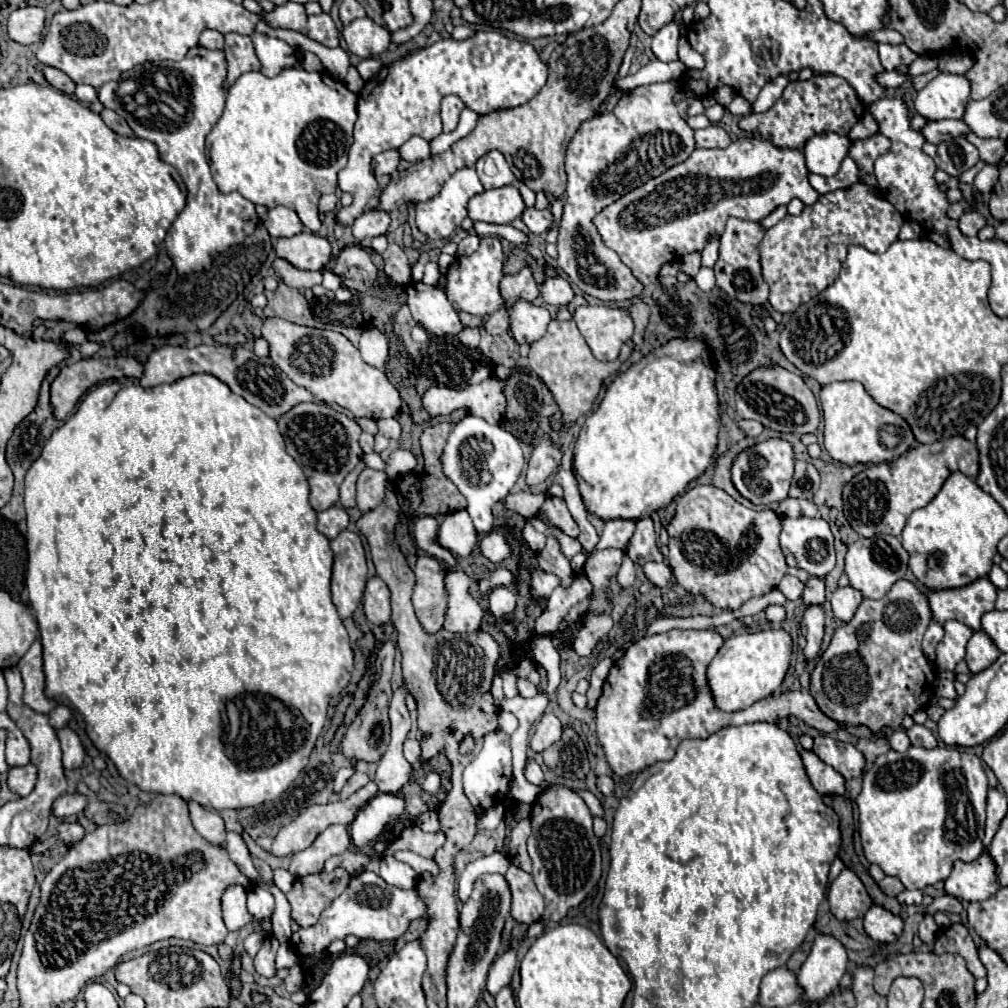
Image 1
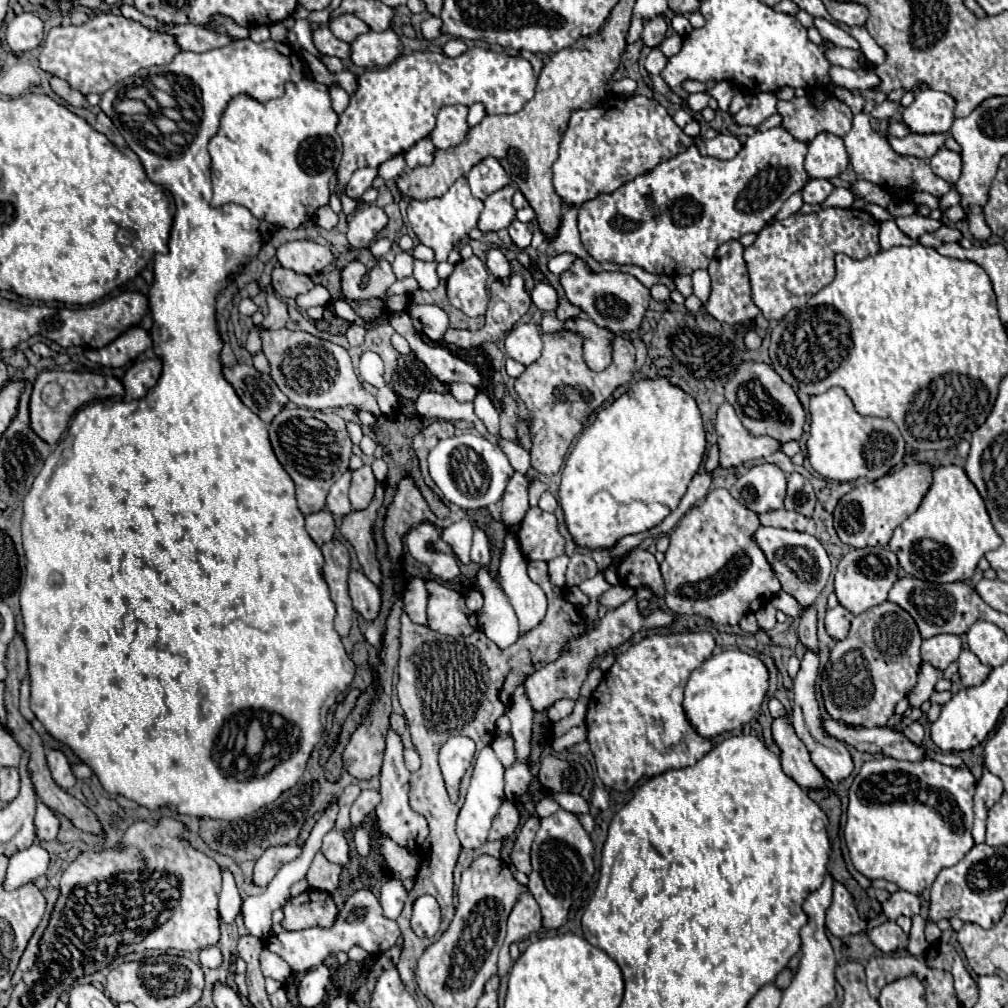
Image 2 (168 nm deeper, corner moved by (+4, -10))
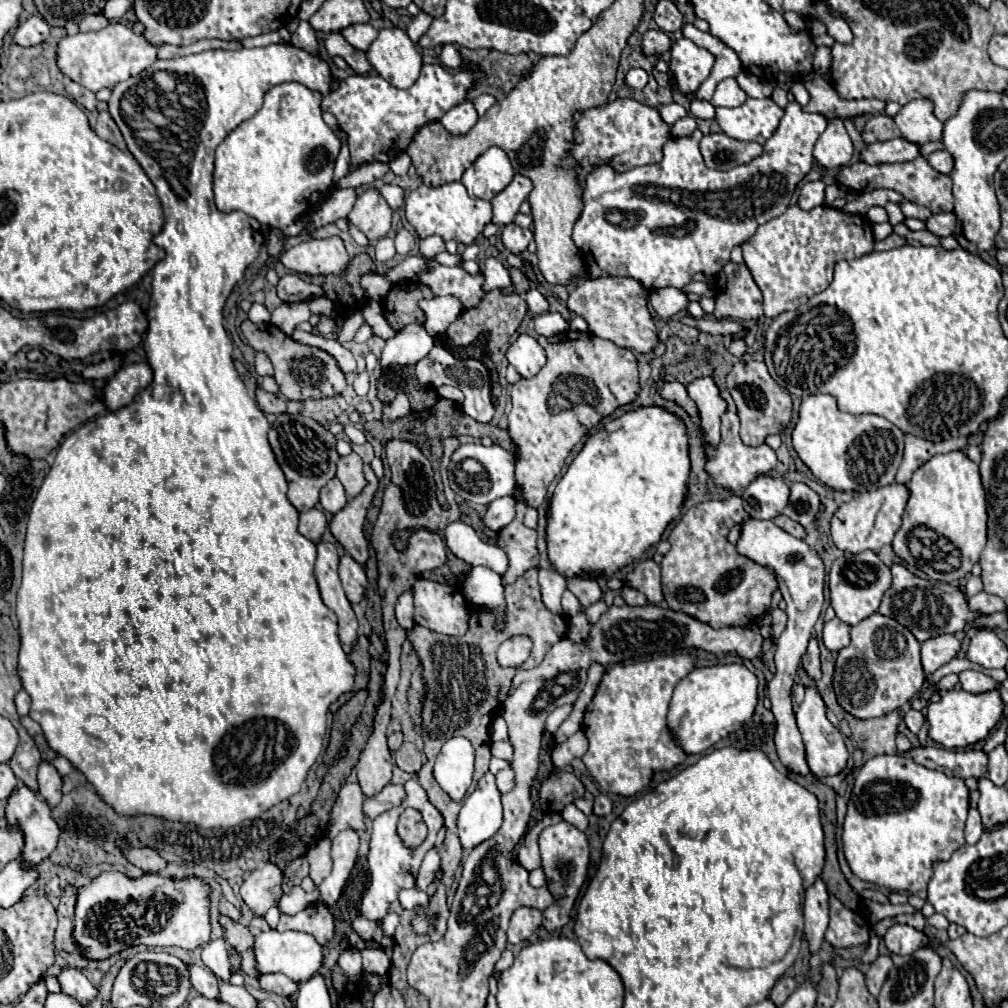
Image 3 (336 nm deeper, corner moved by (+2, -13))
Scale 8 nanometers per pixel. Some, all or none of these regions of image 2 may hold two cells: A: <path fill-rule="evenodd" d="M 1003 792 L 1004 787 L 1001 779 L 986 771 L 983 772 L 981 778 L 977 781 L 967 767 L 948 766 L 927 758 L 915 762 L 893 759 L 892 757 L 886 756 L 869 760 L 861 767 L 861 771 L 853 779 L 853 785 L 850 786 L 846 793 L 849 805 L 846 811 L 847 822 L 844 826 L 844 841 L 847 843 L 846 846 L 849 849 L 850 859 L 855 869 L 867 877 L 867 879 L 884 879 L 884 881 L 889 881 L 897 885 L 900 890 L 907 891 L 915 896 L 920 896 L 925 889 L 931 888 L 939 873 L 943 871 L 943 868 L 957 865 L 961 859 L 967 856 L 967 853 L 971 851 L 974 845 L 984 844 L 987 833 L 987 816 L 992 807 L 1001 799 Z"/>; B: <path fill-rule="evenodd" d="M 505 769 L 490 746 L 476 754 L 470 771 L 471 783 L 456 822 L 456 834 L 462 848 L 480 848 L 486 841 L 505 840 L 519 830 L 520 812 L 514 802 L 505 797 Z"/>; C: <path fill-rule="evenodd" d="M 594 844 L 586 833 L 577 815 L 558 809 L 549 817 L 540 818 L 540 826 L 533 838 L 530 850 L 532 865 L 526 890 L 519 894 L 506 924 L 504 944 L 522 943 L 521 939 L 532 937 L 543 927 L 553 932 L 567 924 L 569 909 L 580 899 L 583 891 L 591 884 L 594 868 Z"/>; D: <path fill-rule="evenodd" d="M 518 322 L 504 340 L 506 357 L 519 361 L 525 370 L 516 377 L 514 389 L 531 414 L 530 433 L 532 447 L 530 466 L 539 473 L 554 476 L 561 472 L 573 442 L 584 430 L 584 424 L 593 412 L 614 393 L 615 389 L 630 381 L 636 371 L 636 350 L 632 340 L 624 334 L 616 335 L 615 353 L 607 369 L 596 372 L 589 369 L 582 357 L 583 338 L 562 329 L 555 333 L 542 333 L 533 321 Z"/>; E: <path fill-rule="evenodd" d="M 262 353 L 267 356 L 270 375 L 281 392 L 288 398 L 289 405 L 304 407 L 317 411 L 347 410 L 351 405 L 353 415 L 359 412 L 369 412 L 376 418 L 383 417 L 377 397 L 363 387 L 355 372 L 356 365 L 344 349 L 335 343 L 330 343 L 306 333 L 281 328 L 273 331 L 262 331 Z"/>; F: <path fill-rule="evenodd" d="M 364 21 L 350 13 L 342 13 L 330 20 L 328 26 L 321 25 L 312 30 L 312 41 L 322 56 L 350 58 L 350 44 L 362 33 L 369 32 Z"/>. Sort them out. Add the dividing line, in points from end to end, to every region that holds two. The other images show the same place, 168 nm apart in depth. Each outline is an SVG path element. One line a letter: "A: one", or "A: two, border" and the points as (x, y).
A: two, border (978, 781), (973, 793), (973, 824), (971, 830), (972, 839), (975, 844)
B: two, border (505, 799), (498, 807), (490, 824), (487, 834), (489, 840)
C: two, border (527, 888), (538, 905), (542, 926)
D: two, border (542, 333), (540, 354), (535, 360), (525, 366)
E: one
F: two, border (328, 26), (338, 38), (349, 44)

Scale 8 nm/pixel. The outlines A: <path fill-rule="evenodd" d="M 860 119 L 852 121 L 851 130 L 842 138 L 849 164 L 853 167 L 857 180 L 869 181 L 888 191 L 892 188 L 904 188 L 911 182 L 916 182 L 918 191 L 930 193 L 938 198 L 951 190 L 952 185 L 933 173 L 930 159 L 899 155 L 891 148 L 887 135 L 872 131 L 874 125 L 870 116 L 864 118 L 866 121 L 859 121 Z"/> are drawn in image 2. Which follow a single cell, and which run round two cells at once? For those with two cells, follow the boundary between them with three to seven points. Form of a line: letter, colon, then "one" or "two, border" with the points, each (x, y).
A: one

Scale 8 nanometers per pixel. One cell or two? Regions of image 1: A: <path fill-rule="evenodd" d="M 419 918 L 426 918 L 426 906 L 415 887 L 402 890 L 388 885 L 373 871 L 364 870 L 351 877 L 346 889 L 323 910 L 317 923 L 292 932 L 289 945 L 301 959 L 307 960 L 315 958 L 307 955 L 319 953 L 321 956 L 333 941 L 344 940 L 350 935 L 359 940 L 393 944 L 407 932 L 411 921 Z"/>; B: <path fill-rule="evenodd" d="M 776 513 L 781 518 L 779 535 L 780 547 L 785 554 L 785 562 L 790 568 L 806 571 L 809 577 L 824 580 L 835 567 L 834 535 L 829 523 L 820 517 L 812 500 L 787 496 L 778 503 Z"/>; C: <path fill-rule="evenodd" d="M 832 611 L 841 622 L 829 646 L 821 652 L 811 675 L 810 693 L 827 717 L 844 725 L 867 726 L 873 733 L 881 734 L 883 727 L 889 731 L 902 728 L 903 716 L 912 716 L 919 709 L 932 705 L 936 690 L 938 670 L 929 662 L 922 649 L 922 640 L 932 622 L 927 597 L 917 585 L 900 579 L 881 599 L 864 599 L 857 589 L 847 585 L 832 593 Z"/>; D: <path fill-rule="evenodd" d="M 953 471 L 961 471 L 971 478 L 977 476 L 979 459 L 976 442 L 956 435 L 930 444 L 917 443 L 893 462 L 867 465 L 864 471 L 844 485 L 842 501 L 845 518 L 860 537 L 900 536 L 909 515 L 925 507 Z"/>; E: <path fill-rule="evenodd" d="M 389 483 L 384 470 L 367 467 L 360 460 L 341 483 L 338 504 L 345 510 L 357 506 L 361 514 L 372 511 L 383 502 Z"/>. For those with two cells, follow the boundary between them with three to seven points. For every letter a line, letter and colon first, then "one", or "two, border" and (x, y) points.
A: one
B: two, border (780, 516), (800, 517), (819, 516)
C: two, border (863, 598), (852, 617), (841, 624)
D: one
E: two, border (366, 466), (355, 481), (356, 505)

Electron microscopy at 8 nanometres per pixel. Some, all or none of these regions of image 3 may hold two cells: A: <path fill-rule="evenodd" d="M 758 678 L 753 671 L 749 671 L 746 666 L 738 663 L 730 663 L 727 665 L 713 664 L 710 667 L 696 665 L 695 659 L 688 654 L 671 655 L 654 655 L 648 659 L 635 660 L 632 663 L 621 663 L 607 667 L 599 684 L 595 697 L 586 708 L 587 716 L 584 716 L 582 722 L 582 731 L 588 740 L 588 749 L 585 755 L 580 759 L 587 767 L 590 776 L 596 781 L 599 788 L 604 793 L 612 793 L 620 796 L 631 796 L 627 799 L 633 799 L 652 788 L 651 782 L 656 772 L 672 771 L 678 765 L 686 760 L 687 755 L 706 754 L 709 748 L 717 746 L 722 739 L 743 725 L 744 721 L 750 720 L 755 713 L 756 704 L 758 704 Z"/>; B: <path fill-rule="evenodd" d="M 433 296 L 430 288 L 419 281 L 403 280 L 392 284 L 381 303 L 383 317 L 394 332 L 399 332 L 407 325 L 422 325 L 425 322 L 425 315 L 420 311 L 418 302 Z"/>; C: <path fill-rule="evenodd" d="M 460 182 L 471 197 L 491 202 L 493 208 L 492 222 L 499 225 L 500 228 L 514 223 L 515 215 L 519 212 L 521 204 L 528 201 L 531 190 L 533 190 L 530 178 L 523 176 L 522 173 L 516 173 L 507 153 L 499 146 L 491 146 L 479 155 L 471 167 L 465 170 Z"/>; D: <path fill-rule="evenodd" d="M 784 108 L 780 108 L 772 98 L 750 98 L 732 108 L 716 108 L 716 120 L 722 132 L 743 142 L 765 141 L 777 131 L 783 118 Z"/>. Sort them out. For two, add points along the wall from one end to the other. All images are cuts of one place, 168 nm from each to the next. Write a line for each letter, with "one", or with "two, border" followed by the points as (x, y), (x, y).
A: two, border (695, 664), (674, 686), (666, 712), (666, 727), (686, 755)
B: one
C: two, border (516, 173), (510, 182), (490, 201)
D: one

